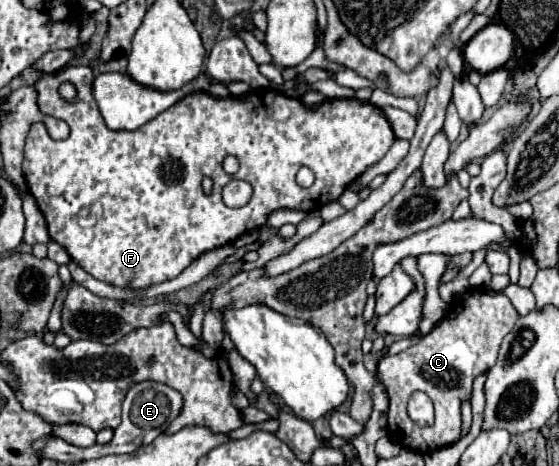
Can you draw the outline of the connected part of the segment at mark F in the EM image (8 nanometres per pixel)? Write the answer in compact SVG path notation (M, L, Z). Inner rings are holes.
M79 65L59 75L41 75L35 83L39 107L45 115L63 119L71 127L71 135L65 141L55 141L49 137L43 123L35 123L25 141L23 175L29 193L35 197L47 221L51 239L63 245L71 259L95 279L115 287L143 289L173 279L201 253L223 247L245 231L259 229L275 209L299 209L307 213L337 201L345 187L367 167L379 163L395 141L387 119L371 103L361 103L357 99L327 99L319 107L307 109L299 99L269 89L249 91L239 99L215 99L207 93L191 93L135 131L111 131L97 109L91 85L91 67ZM61 83L71 83L77 89L75 101L65 101L59 95ZM227 155L239 159L237 179L253 187L251 201L239 209L229 209L221 199L221 189L233 179L233 175L227 175L221 167ZM303 165L315 173L315 183L309 189L295 183L295 175ZM203 177L213 179L211 195L205 195L201 189Z

